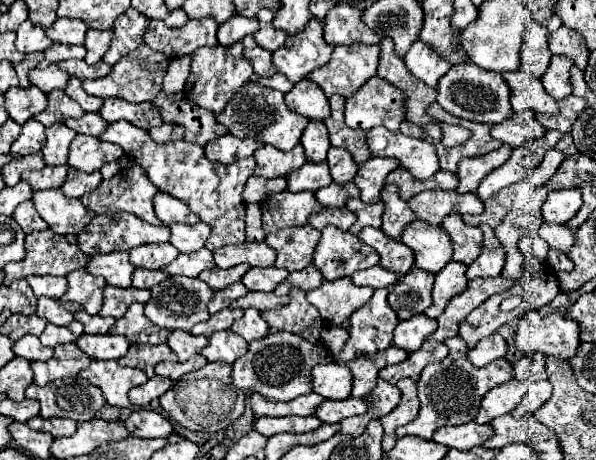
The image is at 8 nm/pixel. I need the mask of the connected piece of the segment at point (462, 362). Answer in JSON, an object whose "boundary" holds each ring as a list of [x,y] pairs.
{"boundary":[[[450,337],[444,343],[448,345],[450,353],[446,359],[430,363],[420,373],[420,379],[416,383],[418,385],[418,399],[420,399],[420,413],[412,423],[396,429],[398,439],[406,437],[406,435],[418,435],[422,439],[432,439],[434,431],[444,425],[464,425],[464,423],[474,421],[474,417],[478,415],[482,397],[488,393],[488,389],[512,379],[512,365],[504,357],[494,359],[486,367],[476,369],[466,357],[468,345],[464,343],[464,339]]]}

